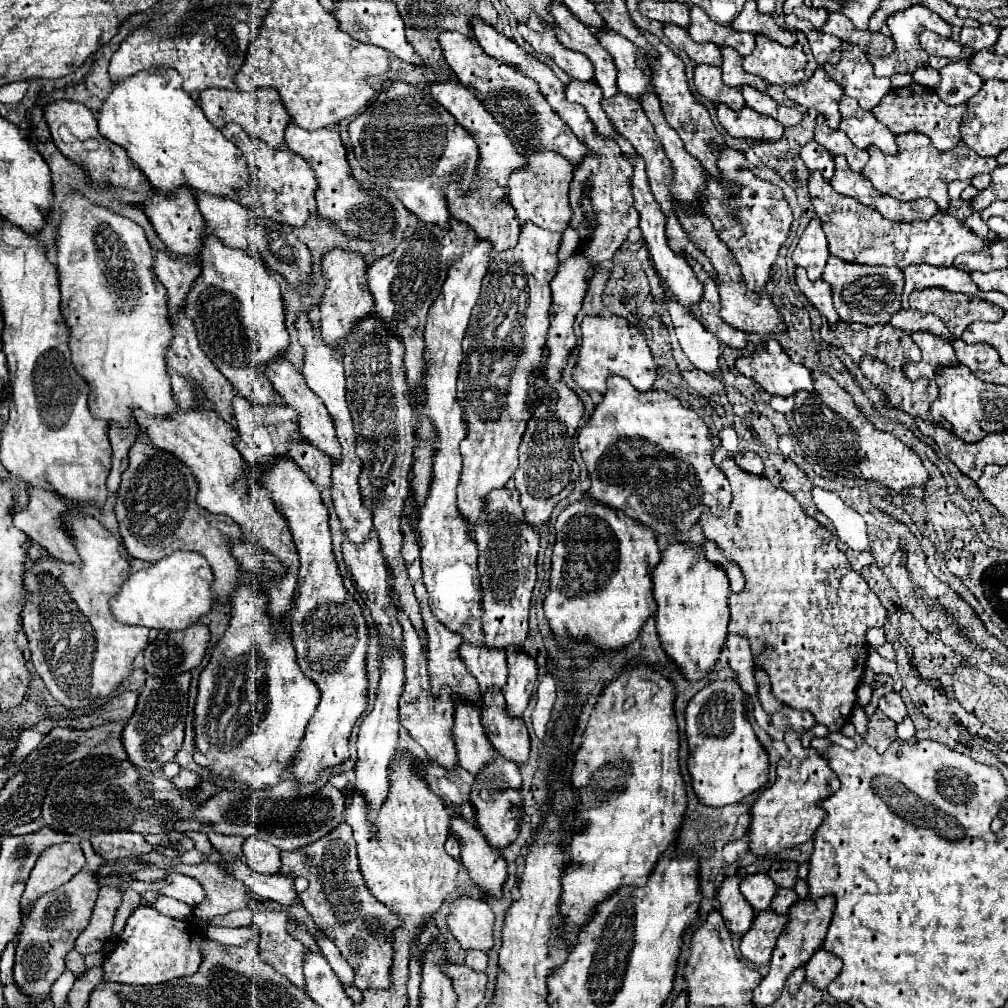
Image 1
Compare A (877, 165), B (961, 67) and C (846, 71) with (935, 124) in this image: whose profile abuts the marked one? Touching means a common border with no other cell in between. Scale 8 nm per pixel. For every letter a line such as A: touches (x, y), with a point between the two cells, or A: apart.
A: touches (929, 139)
B: touches (945, 102)
C: touches (882, 99)

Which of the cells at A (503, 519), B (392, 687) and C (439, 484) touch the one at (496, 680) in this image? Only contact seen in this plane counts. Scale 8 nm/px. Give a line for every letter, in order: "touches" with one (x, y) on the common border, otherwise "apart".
A: touches (493, 648)
B: apart
C: touches (472, 643)

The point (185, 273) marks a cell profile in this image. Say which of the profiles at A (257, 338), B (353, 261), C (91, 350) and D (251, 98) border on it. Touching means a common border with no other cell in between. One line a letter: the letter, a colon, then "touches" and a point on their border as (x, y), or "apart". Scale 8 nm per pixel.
A: touches (191, 286)
B: apart
C: touches (162, 284)
D: apart

